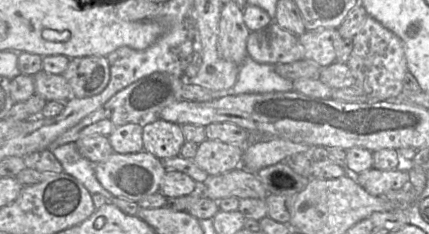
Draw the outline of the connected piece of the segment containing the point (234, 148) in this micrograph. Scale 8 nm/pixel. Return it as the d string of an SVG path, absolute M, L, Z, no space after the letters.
M206 138L198 145L194 163L210 176L221 175L241 166L244 147Z

